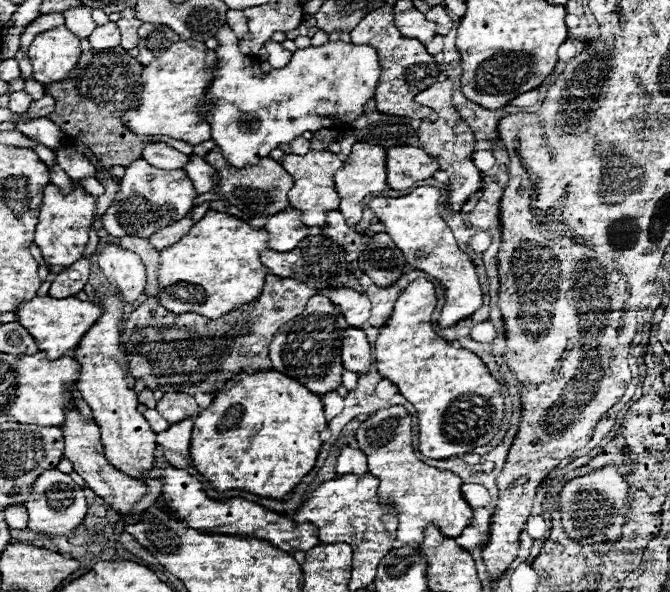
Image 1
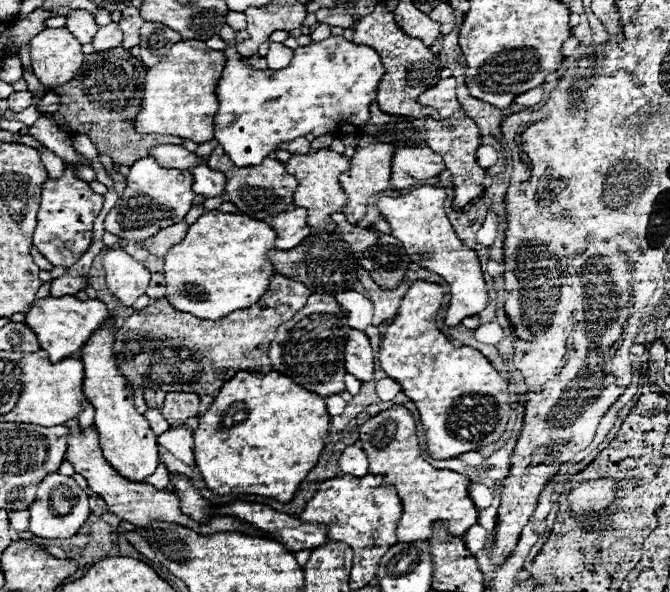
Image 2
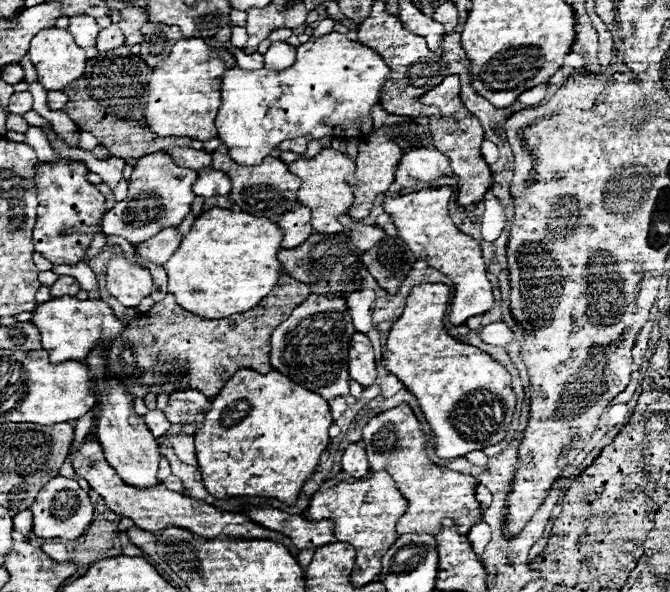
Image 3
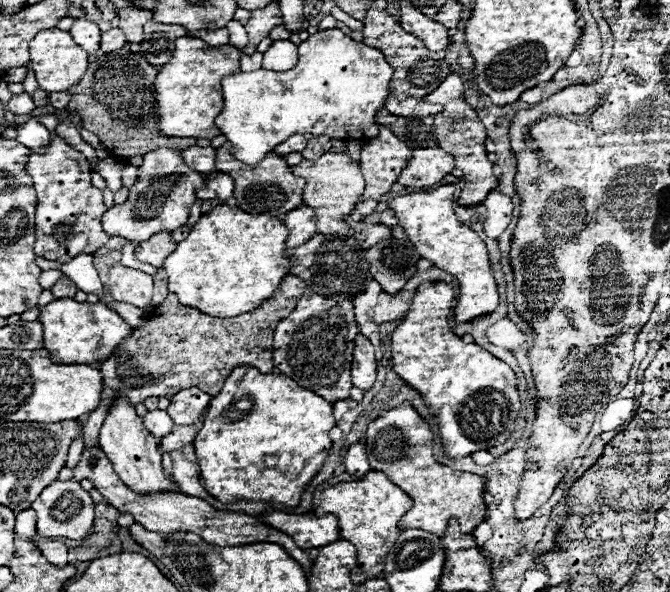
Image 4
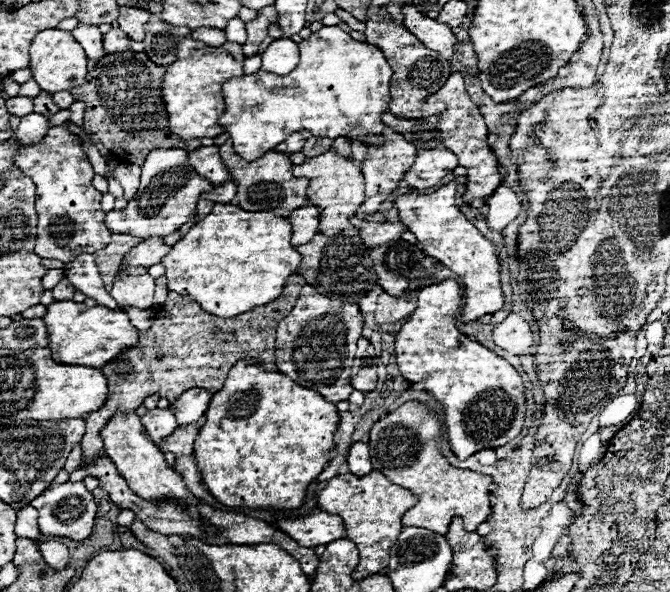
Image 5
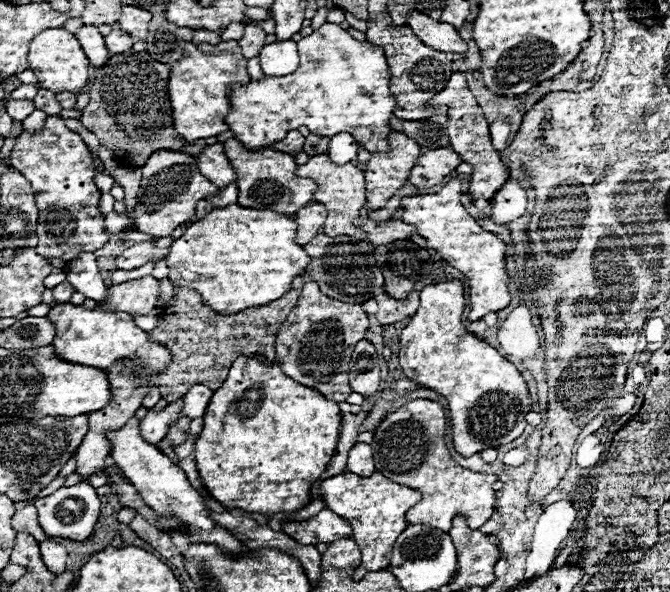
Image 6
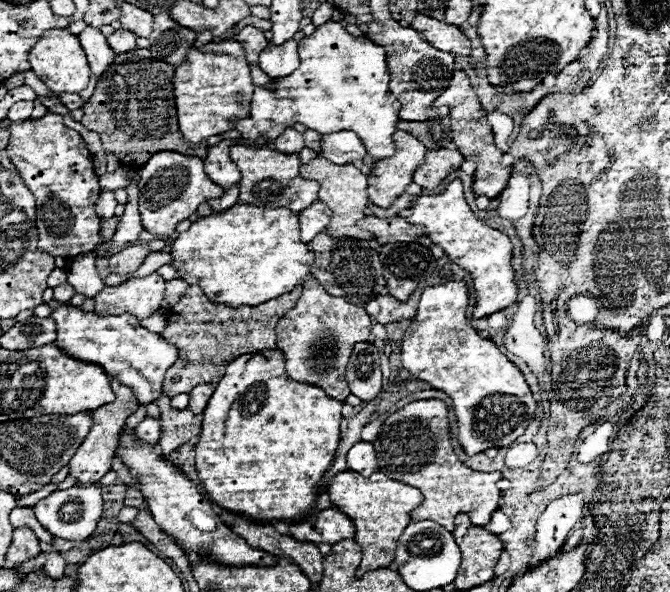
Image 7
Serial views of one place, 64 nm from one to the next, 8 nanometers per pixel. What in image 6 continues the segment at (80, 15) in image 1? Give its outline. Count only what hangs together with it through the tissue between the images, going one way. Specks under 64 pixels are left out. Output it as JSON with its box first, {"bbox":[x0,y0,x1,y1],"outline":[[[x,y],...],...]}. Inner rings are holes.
{"bbox":[76,26,110,68],"outline":[[[82,26],[78,32],[76,32],[76,38],[80,40],[82,44],[82,50],[86,52],[90,64],[94,68],[98,66],[104,66],[106,58],[110,58],[108,50],[106,50],[106,44],[104,44],[104,36],[98,32],[96,26]]]}

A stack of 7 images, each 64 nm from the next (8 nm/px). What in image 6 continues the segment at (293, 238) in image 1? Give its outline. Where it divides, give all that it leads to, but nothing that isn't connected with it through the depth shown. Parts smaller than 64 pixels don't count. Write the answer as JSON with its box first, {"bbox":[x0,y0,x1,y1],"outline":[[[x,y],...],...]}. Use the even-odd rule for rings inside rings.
{"bbox":[296,204,326,244],"outline":[[[310,204],[296,212],[296,224],[298,224],[298,244],[308,244],[316,234],[322,232],[322,226],[326,222],[326,208],[322,204]]]}

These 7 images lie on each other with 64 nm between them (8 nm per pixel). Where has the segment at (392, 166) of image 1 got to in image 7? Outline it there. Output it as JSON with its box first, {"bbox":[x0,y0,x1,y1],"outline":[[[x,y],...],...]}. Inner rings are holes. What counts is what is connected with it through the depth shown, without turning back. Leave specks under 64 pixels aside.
{"bbox":[414,148,464,190],"outline":[[[448,148],[432,150],[426,154],[424,164],[418,166],[418,170],[414,174],[414,182],[422,188],[434,190],[442,184],[442,180],[448,174],[456,172],[462,162],[464,162],[464,156],[458,150],[448,150]]]}

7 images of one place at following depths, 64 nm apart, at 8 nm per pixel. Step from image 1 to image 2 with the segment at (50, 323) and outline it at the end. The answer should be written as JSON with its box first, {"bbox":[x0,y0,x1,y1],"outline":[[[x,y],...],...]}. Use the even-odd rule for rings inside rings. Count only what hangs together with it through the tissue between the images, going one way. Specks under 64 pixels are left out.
{"bbox":[26,296,110,364],"outline":[[[76,296],[44,298],[36,300],[26,312],[26,324],[36,332],[42,350],[50,354],[50,362],[56,364],[82,350],[90,336],[110,320],[110,310],[100,300],[78,300]]]}

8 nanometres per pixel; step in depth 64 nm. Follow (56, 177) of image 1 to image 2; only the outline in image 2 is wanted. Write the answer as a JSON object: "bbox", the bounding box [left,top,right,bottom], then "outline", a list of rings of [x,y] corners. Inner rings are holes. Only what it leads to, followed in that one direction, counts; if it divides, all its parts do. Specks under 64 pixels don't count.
{"bbox":[38,146,64,178],"outline":[[[40,146],[38,150],[40,150],[40,160],[42,160],[42,164],[46,166],[48,174],[50,174],[52,178],[58,178],[58,176],[62,174],[62,170],[64,170],[62,160],[60,160],[52,150],[48,150],[48,148],[44,148],[44,146]]]}

